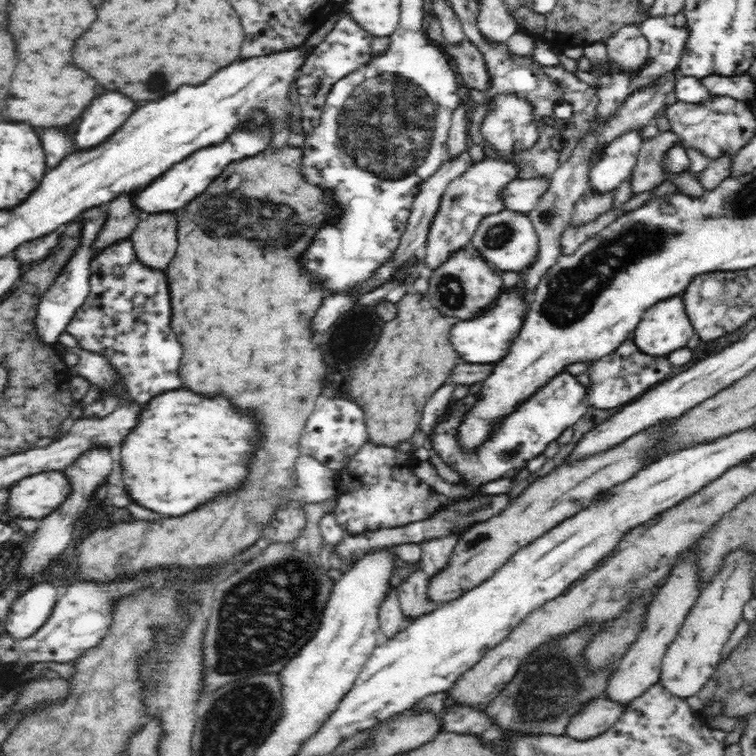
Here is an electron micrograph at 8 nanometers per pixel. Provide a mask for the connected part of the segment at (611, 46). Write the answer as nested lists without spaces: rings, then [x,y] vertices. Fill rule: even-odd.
[[[636,25],[620,28],[604,44],[609,59],[624,74],[641,71],[640,68],[647,64],[649,42]]]

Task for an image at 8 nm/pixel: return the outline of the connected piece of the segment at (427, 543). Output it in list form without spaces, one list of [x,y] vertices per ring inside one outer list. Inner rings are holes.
[[[454,530],[448,536],[442,538],[432,538],[432,540],[424,540],[419,543],[421,548],[420,563],[422,563],[422,571],[426,572],[430,578],[438,575],[448,564],[454,552],[457,540],[463,532]]]

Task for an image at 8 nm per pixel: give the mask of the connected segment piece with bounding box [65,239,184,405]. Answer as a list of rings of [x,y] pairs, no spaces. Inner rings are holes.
[[[120,240],[94,255],[89,264],[89,293],[77,308],[65,332],[78,341],[78,348],[98,353],[118,369],[120,380],[114,393],[120,402],[134,401],[144,404],[154,396],[176,390],[184,384],[178,374],[182,346],[170,328],[171,308],[168,308],[168,288],[164,288],[164,272],[144,267],[137,262],[132,241]],[[120,310],[132,310],[138,328],[120,334],[114,316]]]

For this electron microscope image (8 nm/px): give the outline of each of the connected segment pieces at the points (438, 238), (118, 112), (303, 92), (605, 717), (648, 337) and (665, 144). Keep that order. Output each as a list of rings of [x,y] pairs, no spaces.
[[[488,156],[471,164],[464,174],[452,179],[440,199],[438,212],[429,224],[428,240],[421,253],[428,272],[444,264],[456,251],[471,243],[480,222],[487,216],[504,210],[503,191],[512,180],[518,179],[520,166],[512,160]]]
[[[106,92],[94,98],[94,102],[80,116],[74,133],[75,150],[84,151],[102,144],[128,120],[137,107],[134,100],[122,92]]]
[[[343,14],[340,20],[334,24],[334,28],[328,36],[316,48],[313,48],[312,54],[300,67],[300,72],[297,74],[294,83],[298,87],[301,126],[306,135],[312,134],[314,128],[318,126],[332,85],[360,65],[368,64],[368,61],[374,56],[372,49],[370,49],[372,40],[374,40],[374,36],[370,35],[370,32],[366,32],[364,28],[361,28],[350,15]]]
[[[599,697],[580,708],[577,714],[567,724],[566,735],[576,740],[588,740],[602,734],[626,712],[628,706]]]
[[[676,295],[646,310],[632,333],[632,343],[639,352],[654,357],[684,348],[690,337],[692,328],[688,328],[688,318],[684,320],[683,297]]]
[[[671,130],[659,132],[654,138],[645,140],[640,147],[637,163],[634,166],[629,186],[633,194],[654,190],[656,186],[666,179],[659,168],[662,165],[664,154],[676,143],[682,142],[681,138]]]

